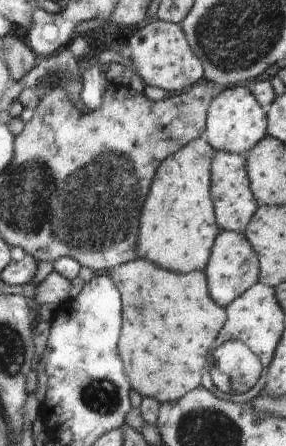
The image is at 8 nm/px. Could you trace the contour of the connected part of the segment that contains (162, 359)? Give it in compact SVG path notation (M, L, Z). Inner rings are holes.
M133 260L115 267L110 278L115 278L115 282L123 286L122 302L127 302L127 306L122 306L123 342L118 342L118 350L119 357L127 362L127 377L131 378L131 386L135 386L143 398L153 398L161 405L179 401L191 390L198 389L202 375L208 368L207 354L211 344L227 322L226 308L219 308L209 298L204 272L177 274L163 270L147 260Z

